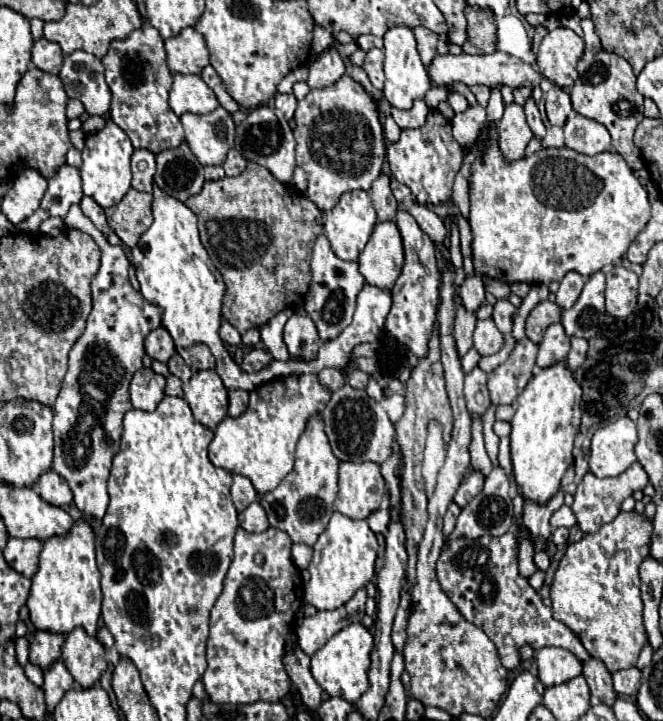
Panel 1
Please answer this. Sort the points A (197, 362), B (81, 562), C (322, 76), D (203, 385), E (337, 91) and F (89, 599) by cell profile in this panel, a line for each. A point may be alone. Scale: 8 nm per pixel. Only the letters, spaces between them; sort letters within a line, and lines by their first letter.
A
B F
C
D
E

